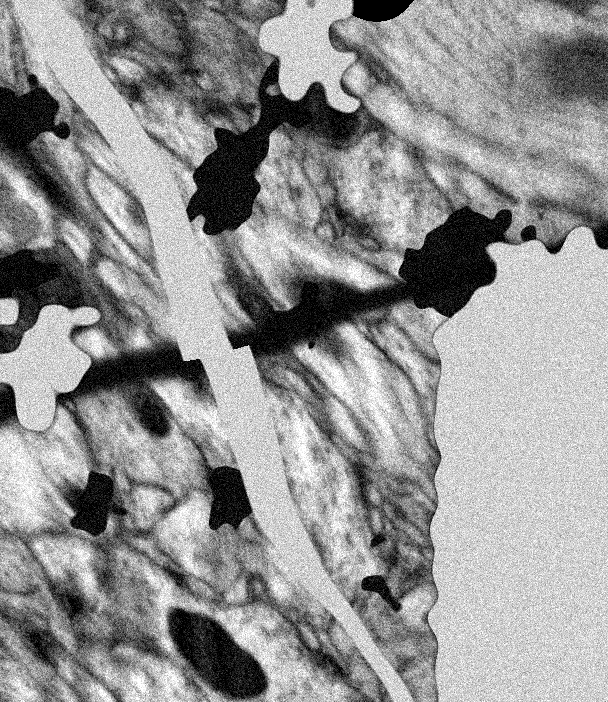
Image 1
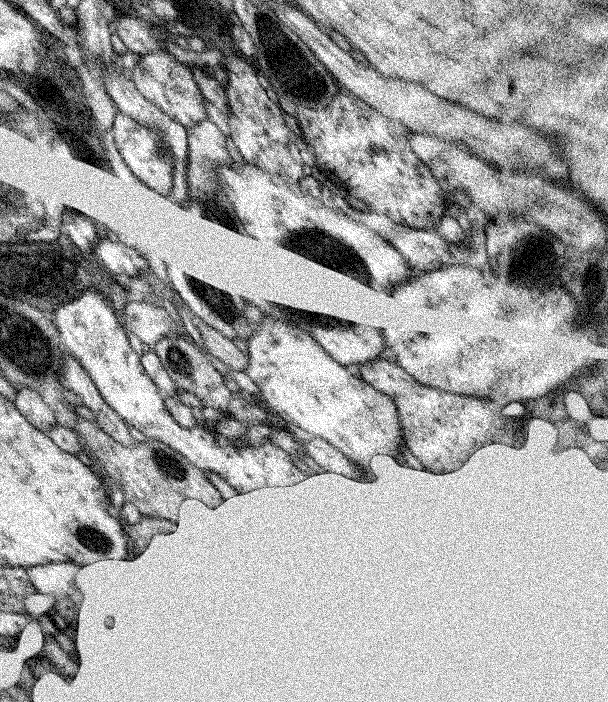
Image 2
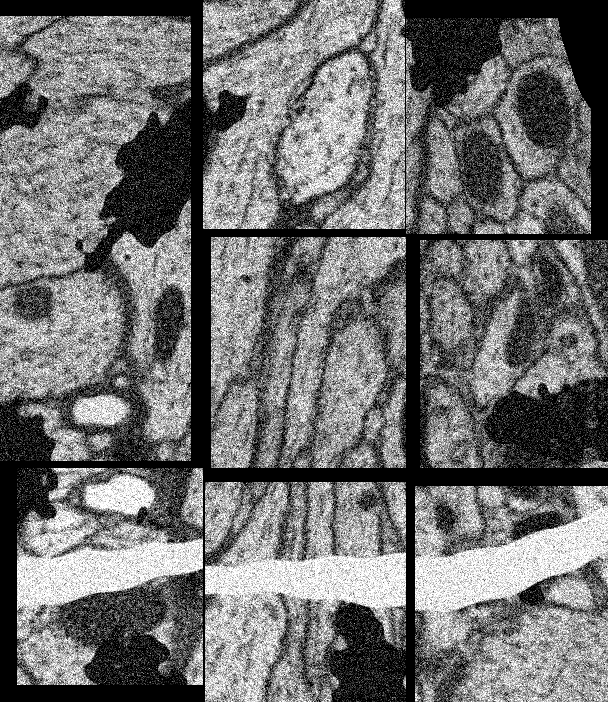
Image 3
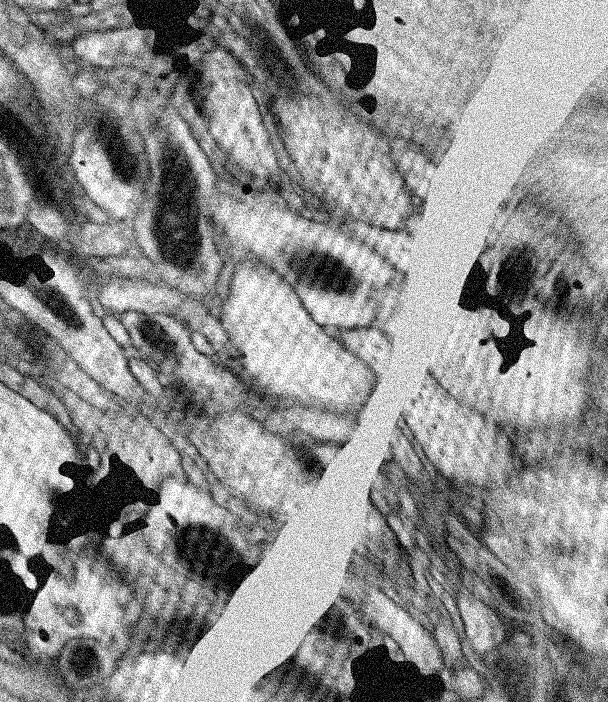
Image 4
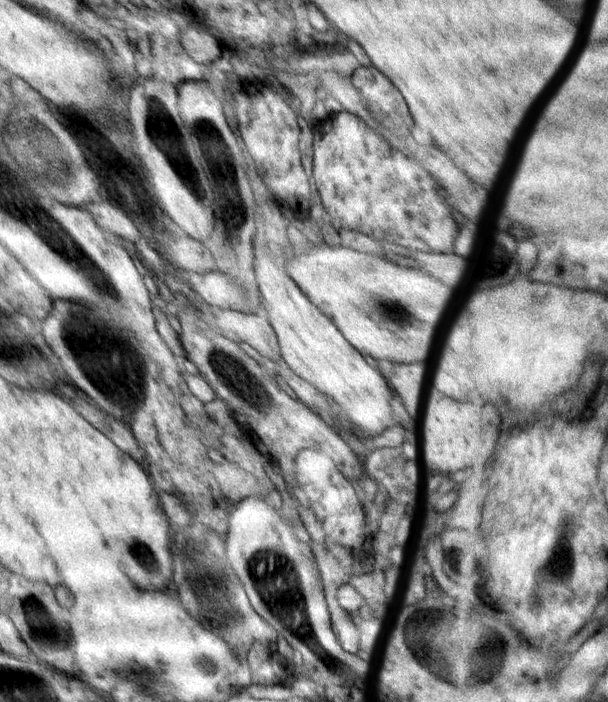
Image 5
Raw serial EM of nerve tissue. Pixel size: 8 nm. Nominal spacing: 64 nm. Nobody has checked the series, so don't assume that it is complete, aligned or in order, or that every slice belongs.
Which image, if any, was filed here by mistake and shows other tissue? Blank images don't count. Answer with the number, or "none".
3

